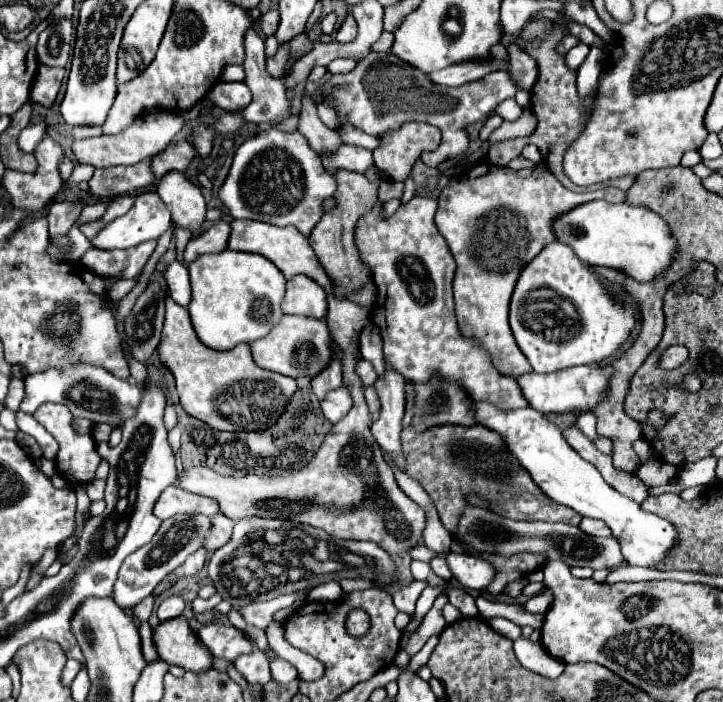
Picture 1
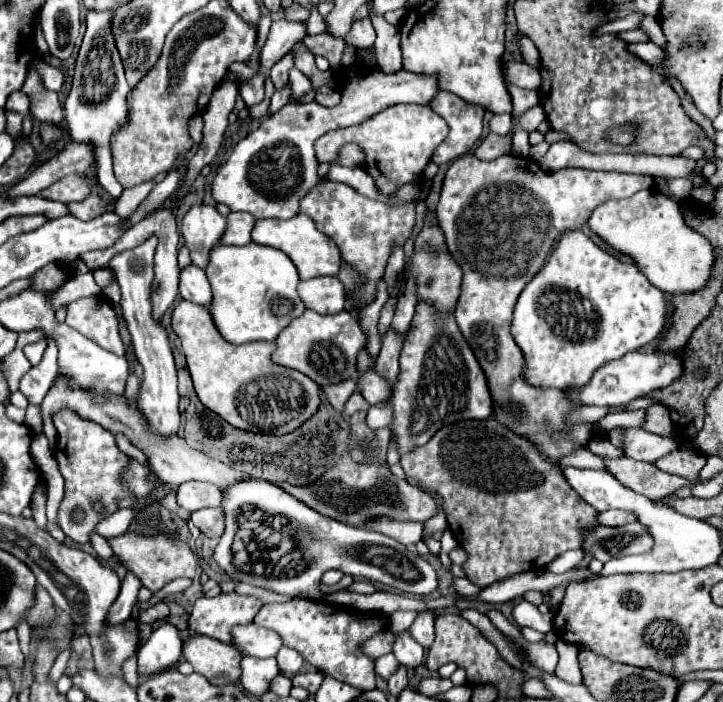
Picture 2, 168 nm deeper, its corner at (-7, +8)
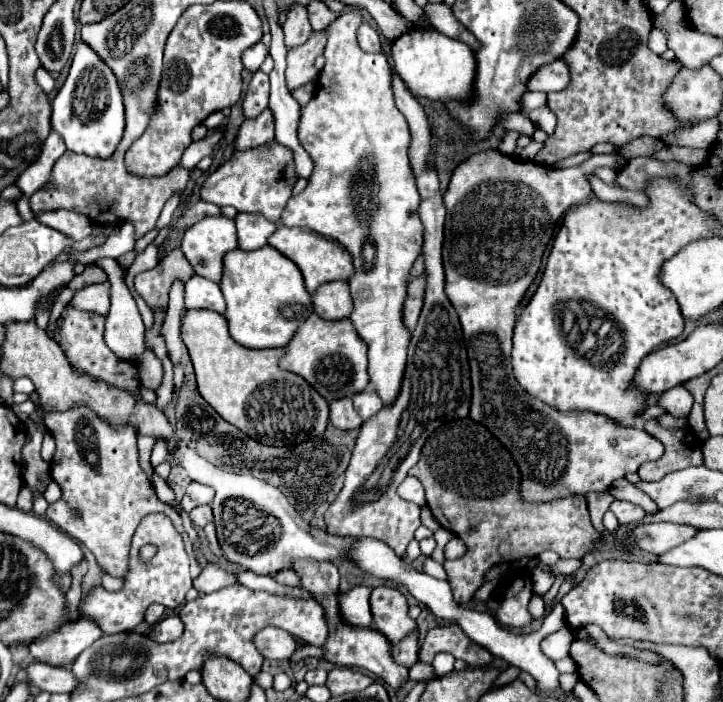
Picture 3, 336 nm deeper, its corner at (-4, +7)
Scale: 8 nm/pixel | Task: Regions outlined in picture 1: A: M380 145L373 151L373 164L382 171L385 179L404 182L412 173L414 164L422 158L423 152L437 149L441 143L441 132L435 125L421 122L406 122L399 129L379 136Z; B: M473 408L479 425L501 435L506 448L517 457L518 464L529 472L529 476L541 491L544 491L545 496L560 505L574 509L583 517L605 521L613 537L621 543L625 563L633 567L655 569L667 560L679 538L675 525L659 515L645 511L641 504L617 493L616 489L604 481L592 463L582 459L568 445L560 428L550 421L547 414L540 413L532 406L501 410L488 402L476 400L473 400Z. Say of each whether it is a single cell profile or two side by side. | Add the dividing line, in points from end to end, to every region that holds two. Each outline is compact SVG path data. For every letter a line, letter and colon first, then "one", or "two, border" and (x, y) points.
A: one
B: one

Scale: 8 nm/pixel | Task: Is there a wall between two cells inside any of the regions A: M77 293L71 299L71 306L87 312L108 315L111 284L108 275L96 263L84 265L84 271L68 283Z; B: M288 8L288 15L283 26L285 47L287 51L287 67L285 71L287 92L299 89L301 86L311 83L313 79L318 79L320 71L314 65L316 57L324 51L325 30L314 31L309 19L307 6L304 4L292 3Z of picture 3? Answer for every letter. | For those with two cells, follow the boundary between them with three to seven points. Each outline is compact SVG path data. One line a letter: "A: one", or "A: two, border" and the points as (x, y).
A: two, border (107, 281), (90, 283), (77, 291)
B: two, border (314, 31), (303, 43), (288, 49)

